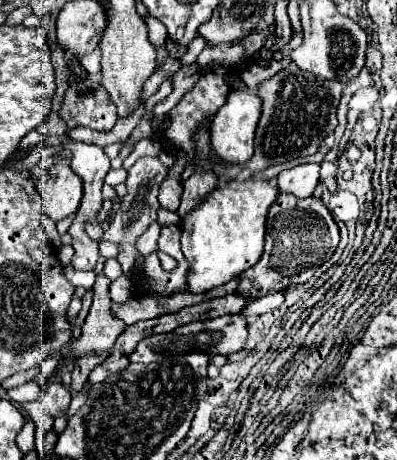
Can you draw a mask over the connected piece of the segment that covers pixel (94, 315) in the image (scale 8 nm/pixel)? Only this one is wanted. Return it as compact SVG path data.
M101 273L93 285L93 305L81 327L79 341L73 343L75 355L83 355L85 351L109 351L125 323L111 313L111 299L109 299L109 285L111 281Z

